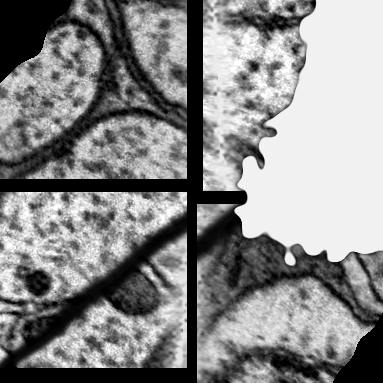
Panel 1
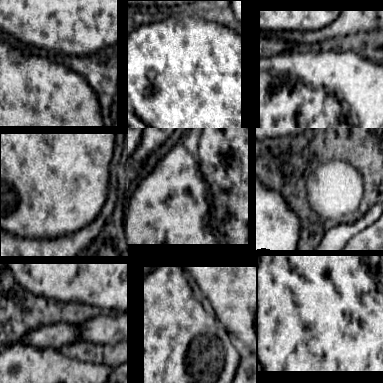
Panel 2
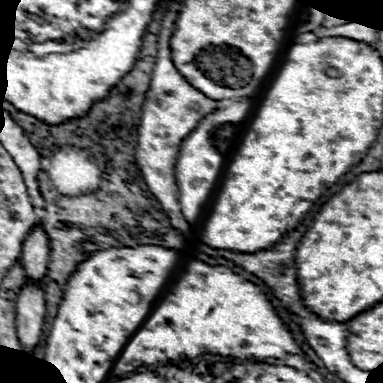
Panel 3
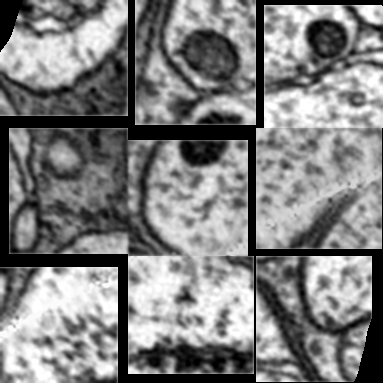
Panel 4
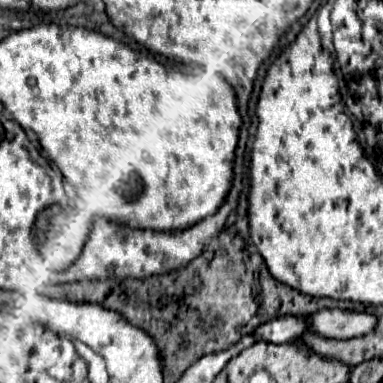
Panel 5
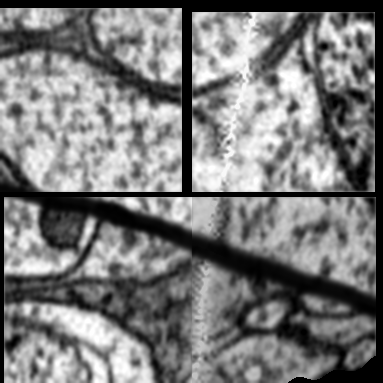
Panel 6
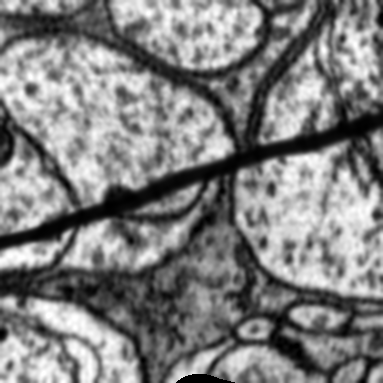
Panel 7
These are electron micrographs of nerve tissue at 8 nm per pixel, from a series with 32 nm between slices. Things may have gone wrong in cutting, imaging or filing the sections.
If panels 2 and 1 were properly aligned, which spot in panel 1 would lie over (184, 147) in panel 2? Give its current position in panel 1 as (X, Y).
(123, 3)

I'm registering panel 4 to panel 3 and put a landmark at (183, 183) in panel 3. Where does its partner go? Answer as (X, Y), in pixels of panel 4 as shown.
(149, 188)

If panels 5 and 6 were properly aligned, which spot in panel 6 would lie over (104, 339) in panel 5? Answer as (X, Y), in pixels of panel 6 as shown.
(107, 341)

